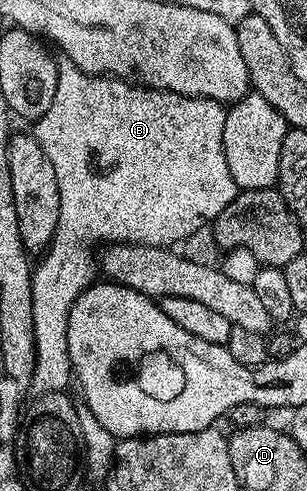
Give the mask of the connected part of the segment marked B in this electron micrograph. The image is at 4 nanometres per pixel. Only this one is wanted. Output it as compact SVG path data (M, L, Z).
M63 58L59 66L59 83L57 92L53 92L53 104L49 104L49 112L41 116L34 123L33 133L35 139L41 144L45 156L49 156L49 164L53 164L53 172L57 172L57 192L61 196L59 209L59 223L55 229L54 244L47 247L42 255L43 263L34 267L31 275L31 311L33 312L33 336L35 337L35 367L31 377L31 390L35 394L48 394L54 390L66 391L67 385L72 385L73 371L69 360L69 312L87 287L97 278L97 258L91 255L91 242L110 244L112 242L136 242L142 246L174 247L174 242L183 242L190 234L195 234L203 225L214 223L221 212L225 212L228 204L234 200L237 187L233 176L229 172L229 164L225 164L223 151L223 129L227 115L224 103L214 102L208 98L187 98L184 94L174 94L168 90L152 90L142 84L126 78L113 78L110 76L96 76L86 74L73 64L73 60Z

